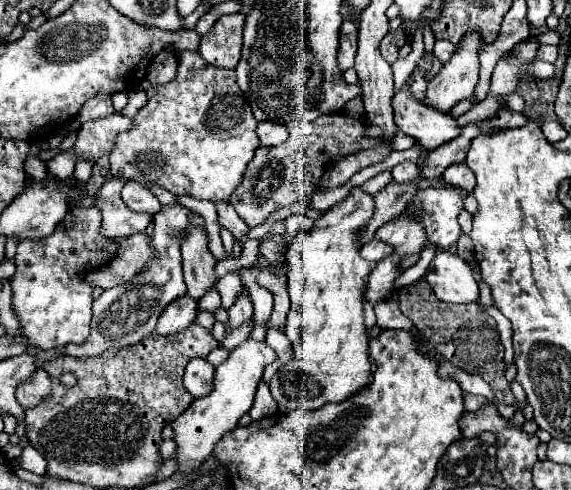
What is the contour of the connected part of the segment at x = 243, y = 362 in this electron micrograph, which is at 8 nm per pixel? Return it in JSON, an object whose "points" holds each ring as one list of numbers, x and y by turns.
{"points":[[246,338,240,346,236,346,230,356,216,368,214,372,214,388,208,396,194,400,192,406,180,414,172,428,176,432,174,440,178,444,176,458,180,460,180,470,190,472,200,466,200,462,212,454,214,444,230,430,238,426,238,420,252,408,254,394,258,388,258,382,262,378,262,372,268,364,276,360,276,352,266,342,256,342,252,338]]}

